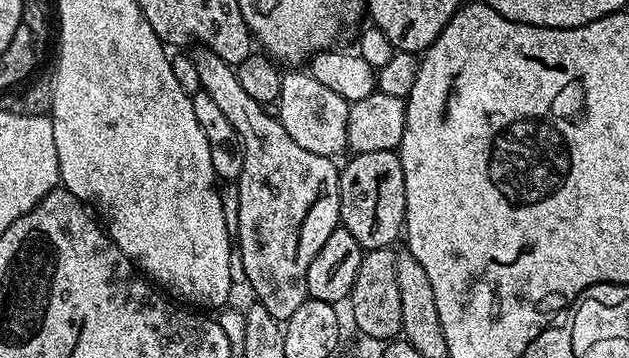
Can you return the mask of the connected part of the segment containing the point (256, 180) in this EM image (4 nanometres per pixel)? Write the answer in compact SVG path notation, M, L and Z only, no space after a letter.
M200 46L195 50L197 52L193 51L191 58L198 70L201 89L206 94L210 94L214 106L218 106L218 110L222 110L226 122L230 122L230 126L234 126L234 130L244 147L244 157L242 158L242 166L240 167L240 179L235 181L238 190L238 218L234 223L234 236L238 241L239 271L241 268L244 271L245 278L252 283L252 288L256 291L255 299L258 303L266 306L266 310L270 310L270 314L274 314L276 320L287 322L290 314L294 314L294 310L298 310L298 306L302 306L302 302L309 299L306 274L310 270L310 262L314 262L314 254L318 254L318 250L322 250L322 245L326 243L326 238L330 238L332 231L340 224L340 168L337 161L331 156L310 154L310 150L302 150L302 146L298 146L298 142L294 142L294 138L290 138L290 134L286 134L286 126L282 126L279 118L266 114L263 110L263 104L254 102L254 98L250 98L250 94L246 94L246 90L242 90L242 86L238 86L236 69L233 65L227 64L222 58L218 58L218 54L214 54L209 48Z

